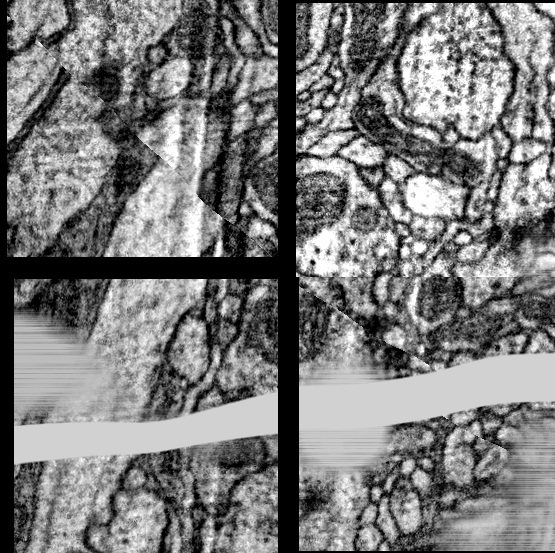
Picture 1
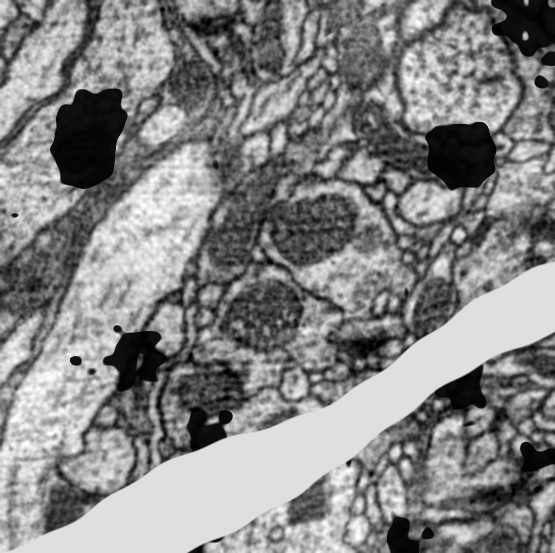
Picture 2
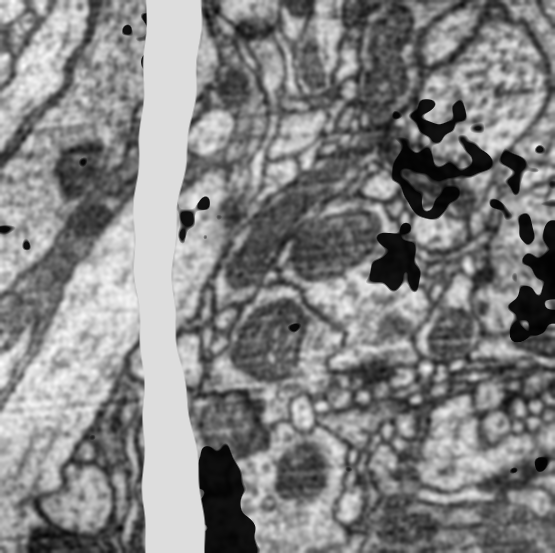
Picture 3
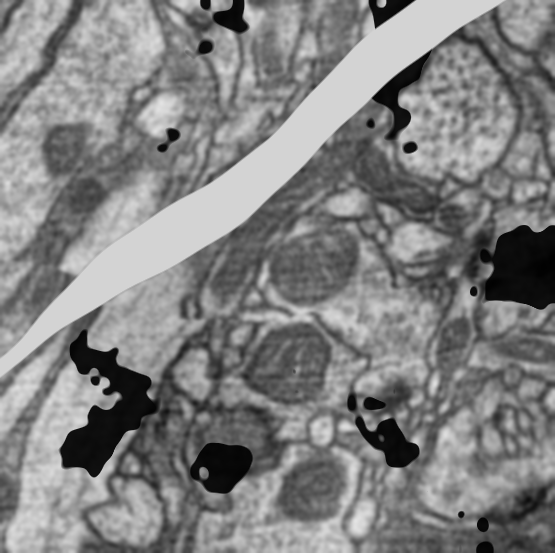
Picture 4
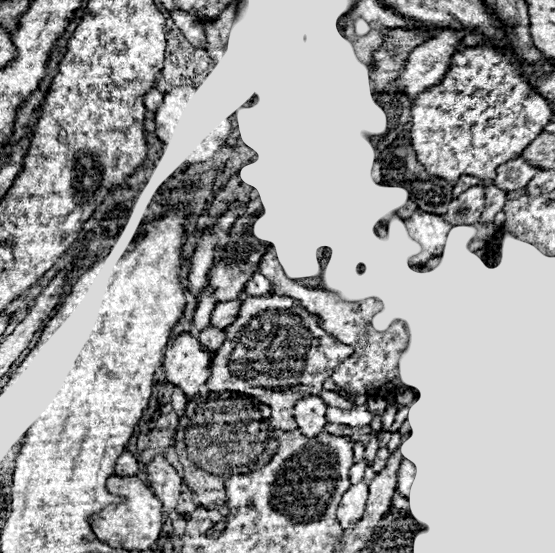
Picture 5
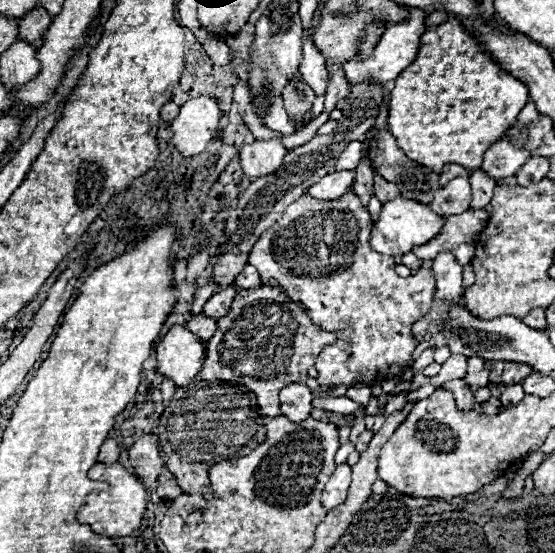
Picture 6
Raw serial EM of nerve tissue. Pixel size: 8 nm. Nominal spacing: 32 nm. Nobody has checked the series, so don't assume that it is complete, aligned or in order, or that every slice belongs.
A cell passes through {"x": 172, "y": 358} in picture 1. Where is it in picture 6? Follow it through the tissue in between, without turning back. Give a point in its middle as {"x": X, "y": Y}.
{"x": 181, "y": 354}

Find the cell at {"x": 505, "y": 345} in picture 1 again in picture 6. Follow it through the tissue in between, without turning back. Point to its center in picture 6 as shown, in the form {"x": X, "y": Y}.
{"x": 514, "y": 372}

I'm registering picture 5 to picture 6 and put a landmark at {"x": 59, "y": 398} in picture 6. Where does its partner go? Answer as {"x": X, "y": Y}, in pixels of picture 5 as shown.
{"x": 75, "y": 410}

